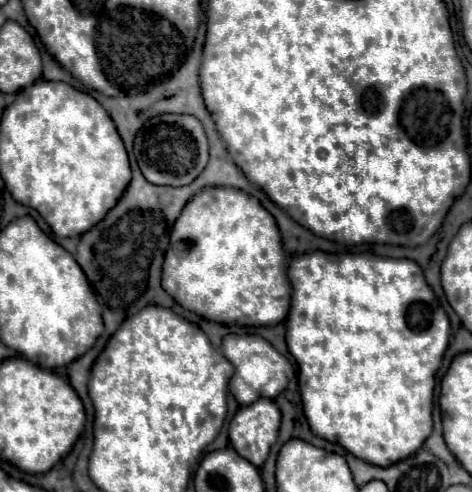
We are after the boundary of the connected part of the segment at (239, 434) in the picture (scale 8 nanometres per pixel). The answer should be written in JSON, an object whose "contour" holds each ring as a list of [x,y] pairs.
{"contour":[[[260,399],[252,405],[240,407],[230,421],[230,445],[244,459],[260,467],[278,439],[280,409],[272,399]]]}

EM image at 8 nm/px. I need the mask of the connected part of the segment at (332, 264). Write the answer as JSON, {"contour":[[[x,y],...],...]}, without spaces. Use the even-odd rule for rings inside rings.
{"contour":[[[306,253],[290,263],[288,279],[292,283],[292,307],[288,313],[288,331],[286,331],[286,343],[288,351],[298,363],[298,387],[302,395],[304,413],[308,417],[310,429],[332,441],[342,445],[346,451],[350,451],[354,457],[360,457],[362,461],[368,461],[372,465],[394,465],[396,461],[402,461],[404,457],[410,457],[424,445],[424,441],[432,433],[432,395],[434,395],[434,375],[440,369],[444,351],[448,347],[450,339],[450,321],[444,309],[440,307],[434,291],[424,279],[422,269],[418,263],[410,259],[390,259],[390,257],[374,257],[374,255],[328,255],[328,253]]]}

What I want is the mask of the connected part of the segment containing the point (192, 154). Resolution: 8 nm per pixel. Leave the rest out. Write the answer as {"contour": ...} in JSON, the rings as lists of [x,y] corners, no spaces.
{"contour":[[[164,113],[148,119],[136,137],[136,161],[152,185],[190,185],[208,163],[208,139],[202,123],[192,115]]]}

